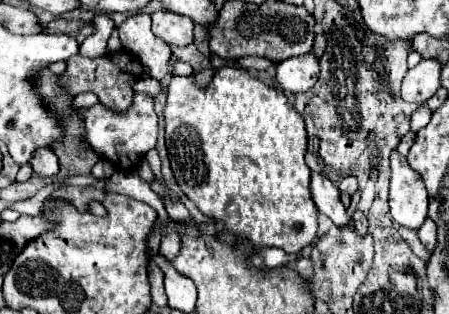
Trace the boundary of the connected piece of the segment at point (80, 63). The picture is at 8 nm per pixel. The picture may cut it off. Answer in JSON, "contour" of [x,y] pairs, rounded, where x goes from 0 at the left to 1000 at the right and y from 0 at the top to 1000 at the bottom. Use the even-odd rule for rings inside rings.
{"contour":[[[285,162],[212,188],[187,182],[174,169],[154,185],[147,201],[147,232],[138,239],[138,271],[160,303],[174,303],[174,296],[187,296],[187,290],[205,290],[205,296],[214,296],[223,309],[227,334],[236,334],[241,347],[254,347],[254,354],[281,354],[294,334],[294,303],[298,303],[294,264],[316,245],[316,207]]]}

